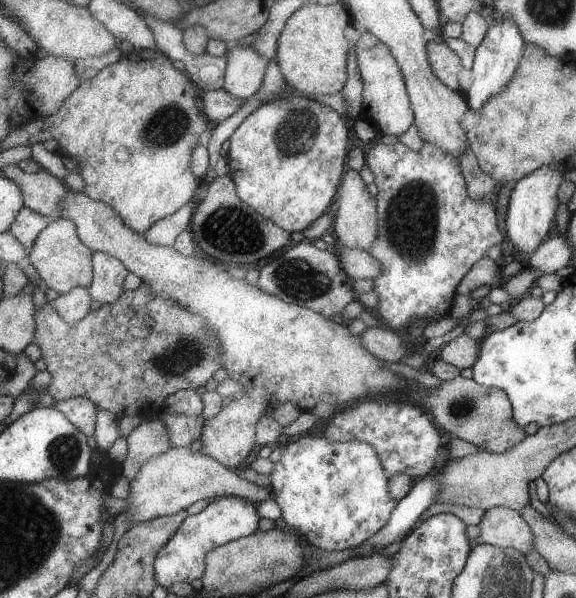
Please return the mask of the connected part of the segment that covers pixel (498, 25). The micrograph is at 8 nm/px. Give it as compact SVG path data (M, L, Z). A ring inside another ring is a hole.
M489 16L490 29L484 37L484 41L476 48L476 55L472 66L472 85L466 95L472 109L484 107L496 94L503 93L514 80L519 63L523 58L526 41L519 31L519 24L513 18L501 18Z

